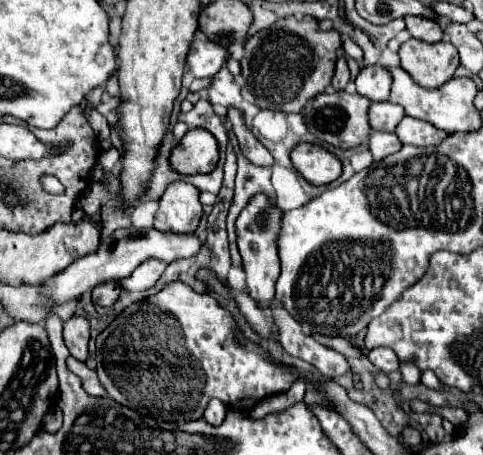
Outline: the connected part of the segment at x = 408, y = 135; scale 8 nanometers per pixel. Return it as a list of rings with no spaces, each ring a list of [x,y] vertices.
[[[404,116],[394,132],[402,144],[412,146],[438,146],[448,136],[446,132],[434,128],[430,122],[416,120],[410,116]]]

